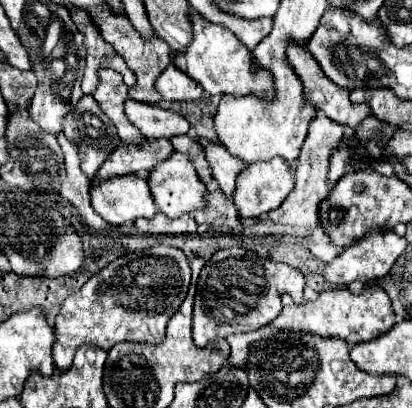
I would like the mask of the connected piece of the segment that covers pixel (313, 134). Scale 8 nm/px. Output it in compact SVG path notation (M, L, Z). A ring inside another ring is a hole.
M317 109L315 117L313 117L313 121L309 125L307 139L305 139L305 143L301 147L301 153L299 153L295 187L285 197L285 201L281 203L281 207L277 207L271 213L267 213L269 221L291 225L291 227L301 227L301 229L315 229L317 227L317 209L319 209L319 203L329 193L329 185L327 185L329 159L331 159L333 149L341 143L341 139L343 139L343 127L339 123L331 121L321 109Z

